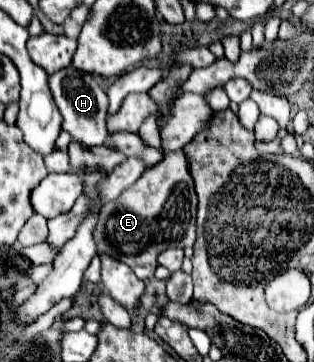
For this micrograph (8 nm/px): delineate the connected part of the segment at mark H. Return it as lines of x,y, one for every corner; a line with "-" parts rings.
67,66
65,70
59,70
47,78
49,90
53,94
53,100
63,116
61,128
71,134
73,140
85,144
85,146
97,146
107,140
107,126
105,126
105,116
107,116
107,96
105,92
97,86
91,74
79,72
73,66

